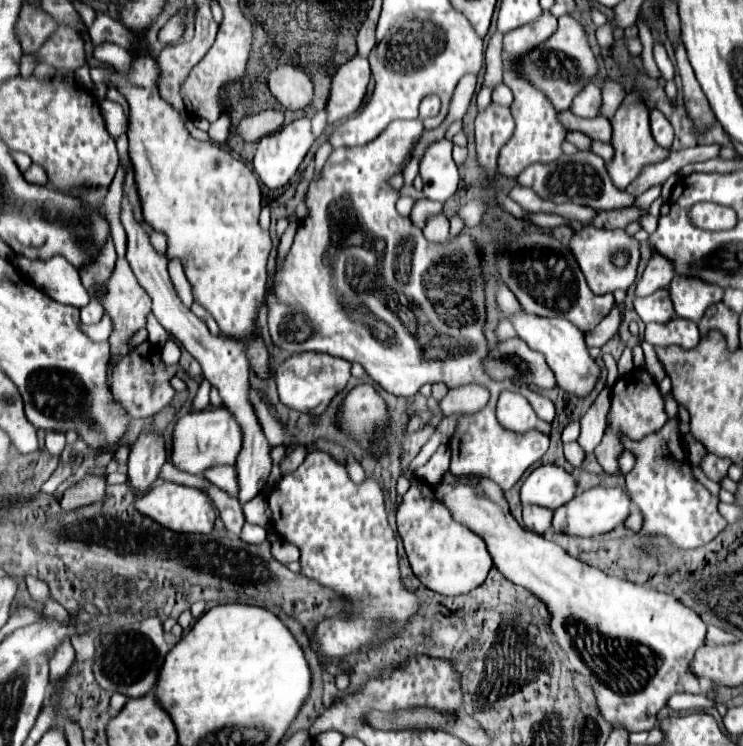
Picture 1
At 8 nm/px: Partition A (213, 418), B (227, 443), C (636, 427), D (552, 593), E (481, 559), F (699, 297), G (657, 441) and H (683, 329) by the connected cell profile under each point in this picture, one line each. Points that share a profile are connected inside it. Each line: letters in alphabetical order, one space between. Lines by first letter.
A B
C
D
E
F
G
H

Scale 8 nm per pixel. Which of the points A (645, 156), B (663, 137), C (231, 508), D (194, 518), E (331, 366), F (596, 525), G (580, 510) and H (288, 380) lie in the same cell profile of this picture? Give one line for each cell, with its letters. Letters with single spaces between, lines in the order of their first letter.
A
B
C
D
E H
F G

